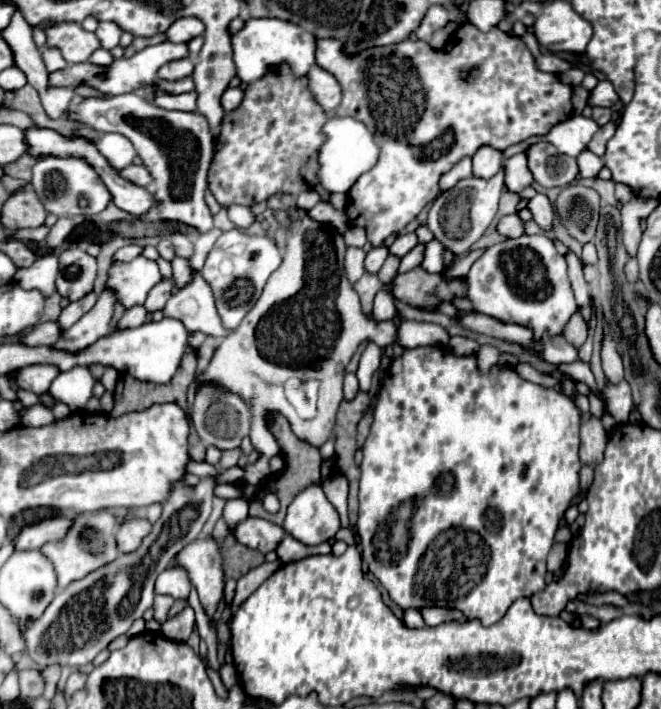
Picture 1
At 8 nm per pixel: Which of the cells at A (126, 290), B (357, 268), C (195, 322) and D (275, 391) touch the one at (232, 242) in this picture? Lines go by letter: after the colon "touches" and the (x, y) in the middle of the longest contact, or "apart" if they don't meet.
A: apart
B: apart
C: touches (214, 302)
D: touches (261, 291)

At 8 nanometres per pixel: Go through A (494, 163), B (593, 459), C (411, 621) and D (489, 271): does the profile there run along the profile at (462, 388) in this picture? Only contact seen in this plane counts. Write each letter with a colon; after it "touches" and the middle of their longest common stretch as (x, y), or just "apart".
A: apart
B: touches (579, 442)
C: touches (412, 608)
D: apart

